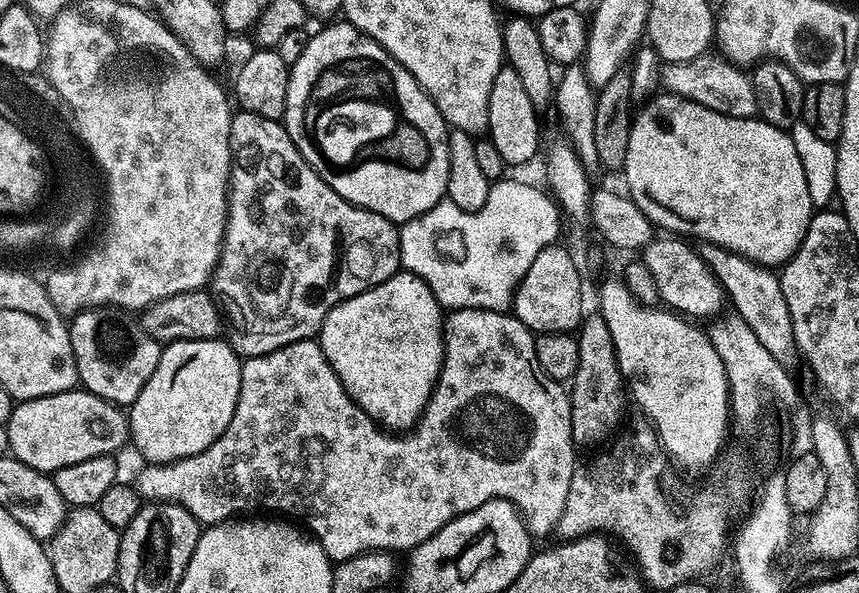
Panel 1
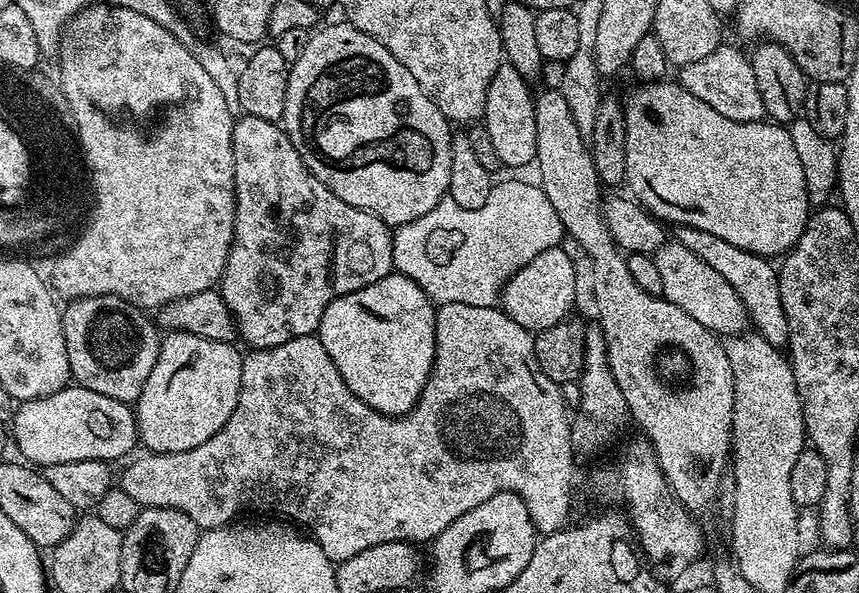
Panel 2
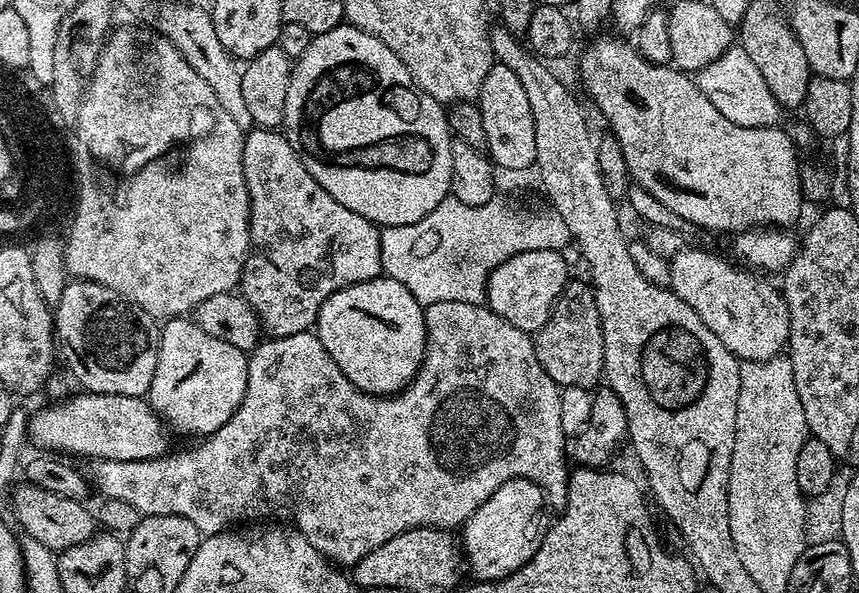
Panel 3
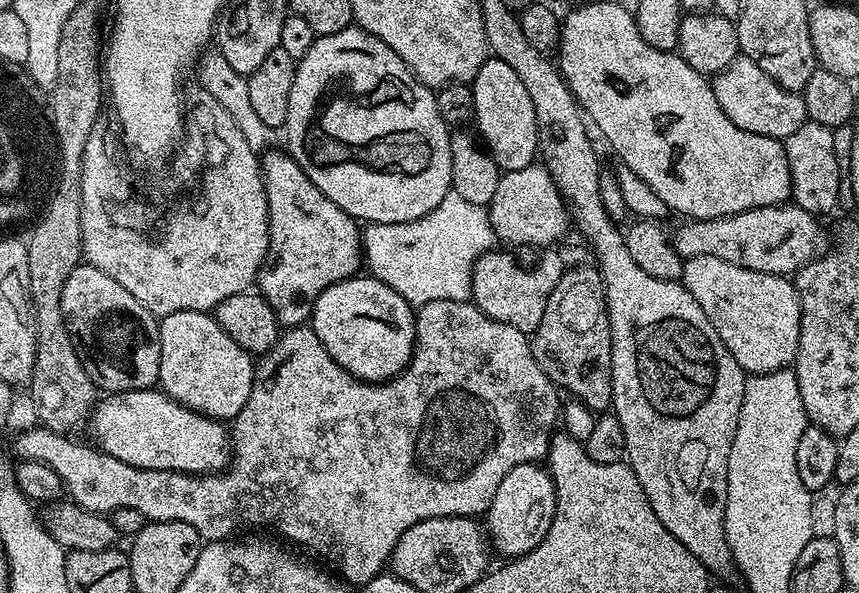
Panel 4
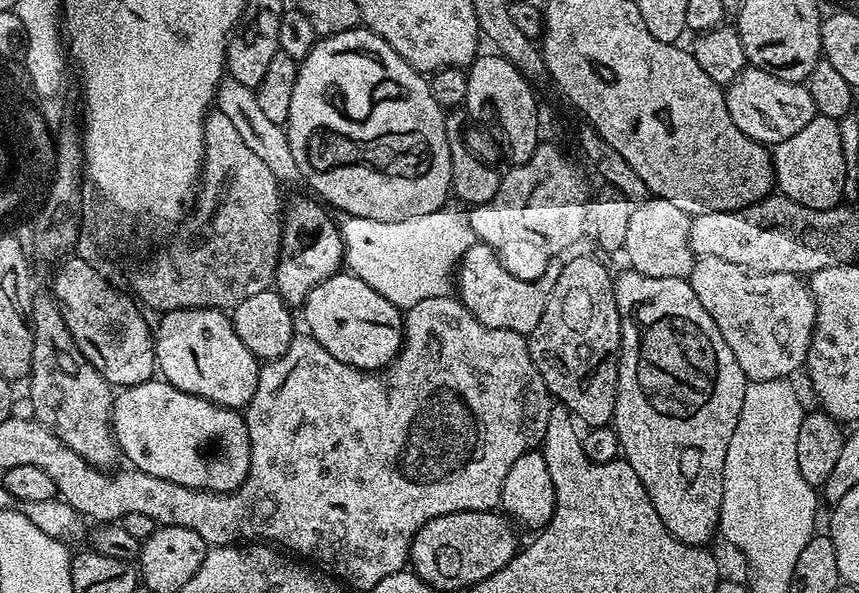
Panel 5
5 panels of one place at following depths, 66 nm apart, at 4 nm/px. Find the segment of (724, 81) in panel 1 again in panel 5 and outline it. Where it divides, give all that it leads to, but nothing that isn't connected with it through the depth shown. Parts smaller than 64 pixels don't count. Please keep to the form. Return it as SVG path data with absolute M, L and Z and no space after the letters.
M745 67L725 89L727 110L742 134L768 148L784 142L804 129L817 116L816 103L807 85L775 78L761 68Z

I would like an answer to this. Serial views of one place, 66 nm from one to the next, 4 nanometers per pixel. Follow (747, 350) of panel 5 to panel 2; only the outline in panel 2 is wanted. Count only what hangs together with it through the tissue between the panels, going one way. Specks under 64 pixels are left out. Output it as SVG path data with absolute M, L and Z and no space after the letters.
M667 242L657 249L654 259L662 276L664 299L686 310L690 318L702 322L702 326L724 338L743 333L749 327L748 312L734 286L730 286L730 282L726 282L726 278L722 278L718 270L706 266L706 262L702 262L702 258L694 254L694 250L686 250L686 246Z

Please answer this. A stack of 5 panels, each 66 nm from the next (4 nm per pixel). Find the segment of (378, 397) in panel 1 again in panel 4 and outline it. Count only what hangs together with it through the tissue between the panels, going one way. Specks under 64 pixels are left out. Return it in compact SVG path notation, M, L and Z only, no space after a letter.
M371 274L352 275L318 294L310 327L314 334L318 334L318 342L322 342L330 358L334 358L334 362L338 362L338 366L342 366L342 370L350 373L355 380L362 380L365 384L378 384L398 376L410 362L416 345L416 312L413 305L408 304L398 290L386 286L386 282L377 280Z

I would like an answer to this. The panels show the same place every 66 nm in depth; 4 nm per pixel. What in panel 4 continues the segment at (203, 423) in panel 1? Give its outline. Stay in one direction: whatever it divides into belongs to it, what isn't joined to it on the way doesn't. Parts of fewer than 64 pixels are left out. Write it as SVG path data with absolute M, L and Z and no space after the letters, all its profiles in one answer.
M178 310L178 314L163 317L160 320L160 341L162 342L162 366L160 367L158 384L169 401L186 406L195 412L200 412L203 416L211 416L213 421L216 422L220 422L220 420L231 421L244 409L246 402L250 398L250 390L254 386L254 374L256 373L254 356L253 353L242 350L242 346L238 346L238 342L234 342L234 338L230 338L230 334L226 334L226 330L222 330L222 326L218 326L215 315L207 312L195 312L194 310Z

